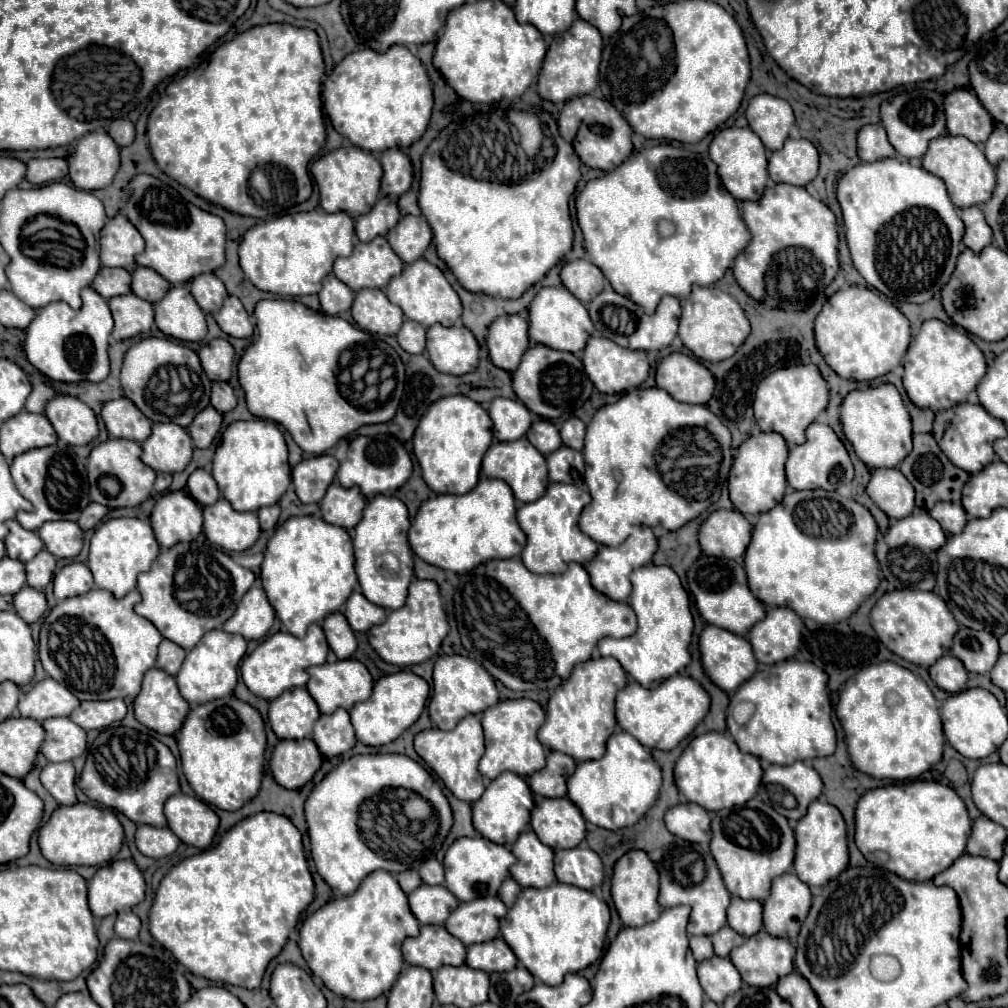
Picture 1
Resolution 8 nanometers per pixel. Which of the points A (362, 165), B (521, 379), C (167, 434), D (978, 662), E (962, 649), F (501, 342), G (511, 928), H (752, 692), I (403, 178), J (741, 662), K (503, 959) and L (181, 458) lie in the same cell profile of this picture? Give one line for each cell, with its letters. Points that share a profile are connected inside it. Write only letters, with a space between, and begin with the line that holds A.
A
B
C L
D E
F
G
H
I
J
K

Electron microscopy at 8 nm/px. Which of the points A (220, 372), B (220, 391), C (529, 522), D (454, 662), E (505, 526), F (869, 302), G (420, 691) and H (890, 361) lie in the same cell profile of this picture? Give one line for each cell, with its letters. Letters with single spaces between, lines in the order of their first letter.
A
B
C
D
E
F H
G

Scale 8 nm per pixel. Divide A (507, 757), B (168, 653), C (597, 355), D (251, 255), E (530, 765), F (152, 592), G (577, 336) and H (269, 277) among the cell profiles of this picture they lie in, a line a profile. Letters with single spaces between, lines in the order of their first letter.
A E
B
C
D H
F
G

